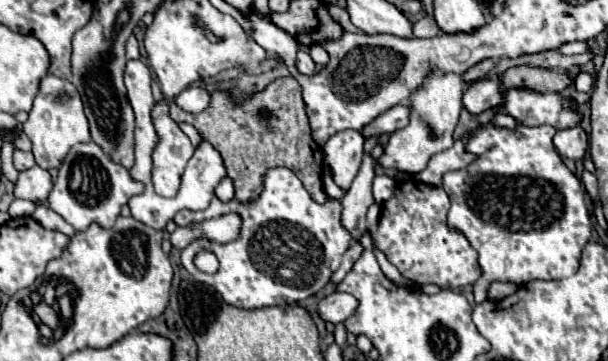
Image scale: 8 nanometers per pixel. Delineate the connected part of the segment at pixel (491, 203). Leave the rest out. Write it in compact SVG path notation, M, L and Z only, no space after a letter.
M548 125L540 127L482 127L466 143L466 149L476 153L476 141L492 141L492 149L480 153L480 159L492 161L492 171L450 171L444 175L442 189L448 193L452 207L448 213L450 227L456 227L466 235L472 249L478 251L478 263L482 277L474 283L474 301L486 301L486 291L492 281L514 281L516 285L534 279L564 279L578 271L580 251L590 239L592 223L586 207L586 193L580 179L562 163L558 151L552 145L556 129Z

